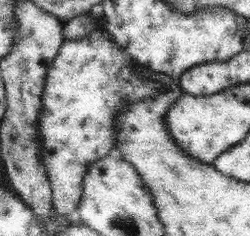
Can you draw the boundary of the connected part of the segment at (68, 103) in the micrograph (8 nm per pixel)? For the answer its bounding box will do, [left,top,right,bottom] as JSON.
[38,24,164,218]

